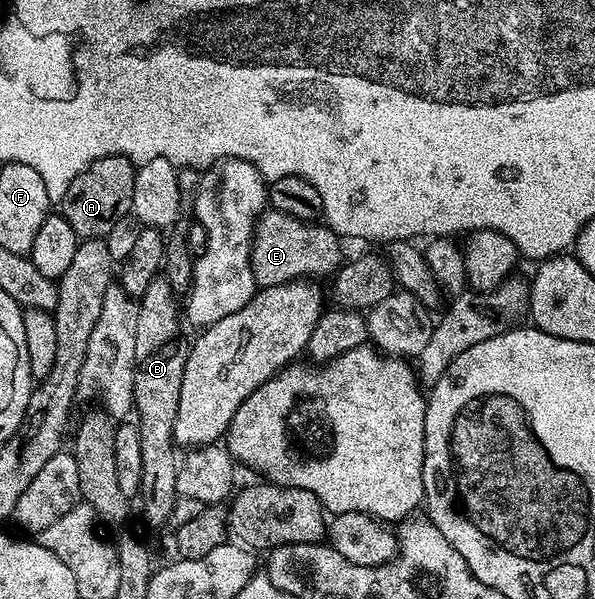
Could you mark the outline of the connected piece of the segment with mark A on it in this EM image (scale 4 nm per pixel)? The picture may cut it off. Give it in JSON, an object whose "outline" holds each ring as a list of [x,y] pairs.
{"outline":[[[103,157],[86,167],[66,187],[66,195],[58,203],[58,213],[74,227],[77,238],[104,239],[108,232],[132,212],[134,179],[137,166],[127,157]]]}

